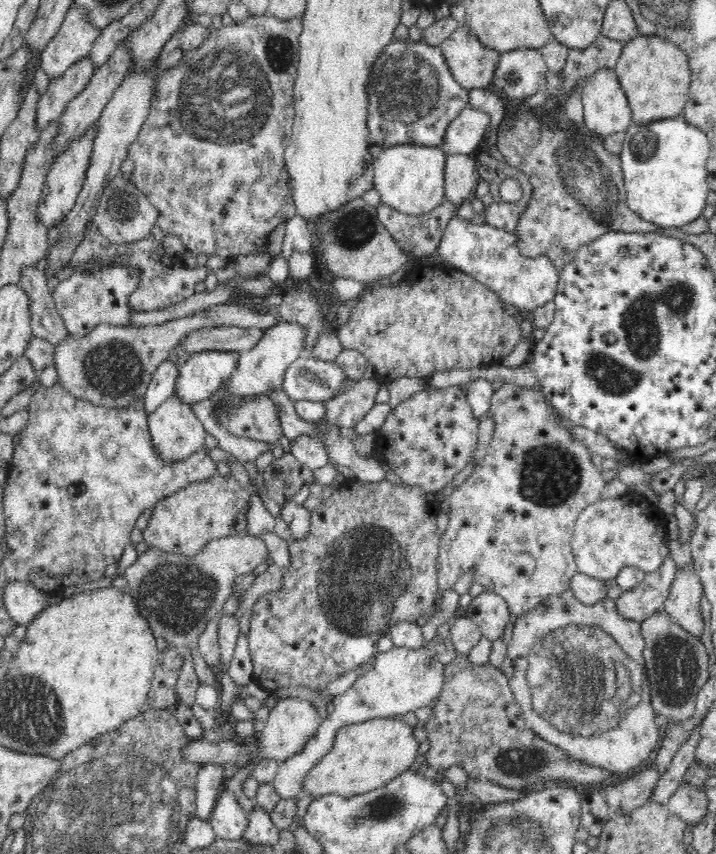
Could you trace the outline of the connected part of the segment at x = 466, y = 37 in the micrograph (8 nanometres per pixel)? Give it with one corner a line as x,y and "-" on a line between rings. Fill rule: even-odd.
466,24
439,45
455,81
466,90
489,88
499,53
484,46

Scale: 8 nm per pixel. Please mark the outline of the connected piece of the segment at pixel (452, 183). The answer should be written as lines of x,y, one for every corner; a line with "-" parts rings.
446,154
444,172
446,201
461,204
473,197
480,179
474,155

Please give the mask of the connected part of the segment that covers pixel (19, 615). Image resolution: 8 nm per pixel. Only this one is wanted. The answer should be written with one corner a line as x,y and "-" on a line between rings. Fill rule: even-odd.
8,581
3,588
3,601
13,621
28,626
49,605
46,593
30,581

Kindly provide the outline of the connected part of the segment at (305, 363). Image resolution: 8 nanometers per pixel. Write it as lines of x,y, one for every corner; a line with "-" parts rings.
305,355
292,362
286,369
282,386
287,396
294,402
310,400
326,403
328,400
339,396
338,394
342,392
346,380
349,380
348,376
344,374
336,361
324,361

